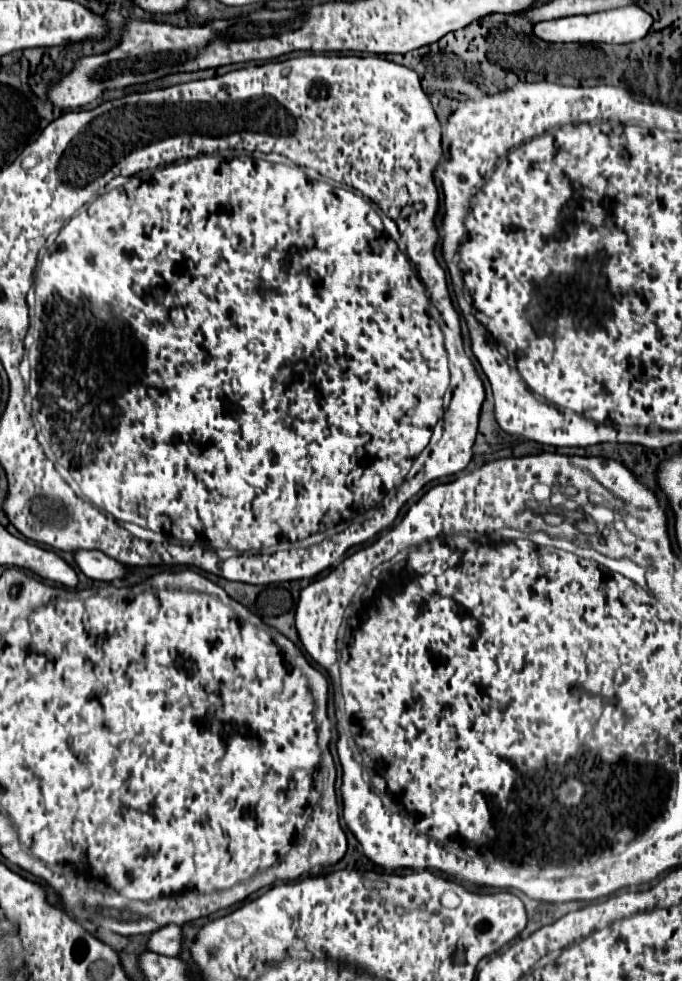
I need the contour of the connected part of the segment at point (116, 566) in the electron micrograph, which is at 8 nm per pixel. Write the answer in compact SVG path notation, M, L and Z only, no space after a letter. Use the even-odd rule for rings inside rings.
M73 551L75 563L79 565L79 569L89 577L89 579L97 579L97 581L113 581L125 575L125 565L121 565L119 561L107 557L101 551Z

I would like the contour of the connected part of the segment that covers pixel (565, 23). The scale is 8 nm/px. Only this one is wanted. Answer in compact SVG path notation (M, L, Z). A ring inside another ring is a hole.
M627 5L627 7L597 11L589 15L571 15L571 17L541 21L541 23L535 23L533 31L537 37L549 43L577 43L577 41L579 43L631 43L631 41L643 39L651 23L653 19L647 11L643 11L637 5Z

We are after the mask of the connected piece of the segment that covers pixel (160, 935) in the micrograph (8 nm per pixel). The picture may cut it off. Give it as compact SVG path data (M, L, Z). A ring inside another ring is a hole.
M167 925L149 935L147 949L159 955L169 955L175 957L179 953L181 945L181 929L177 925Z

